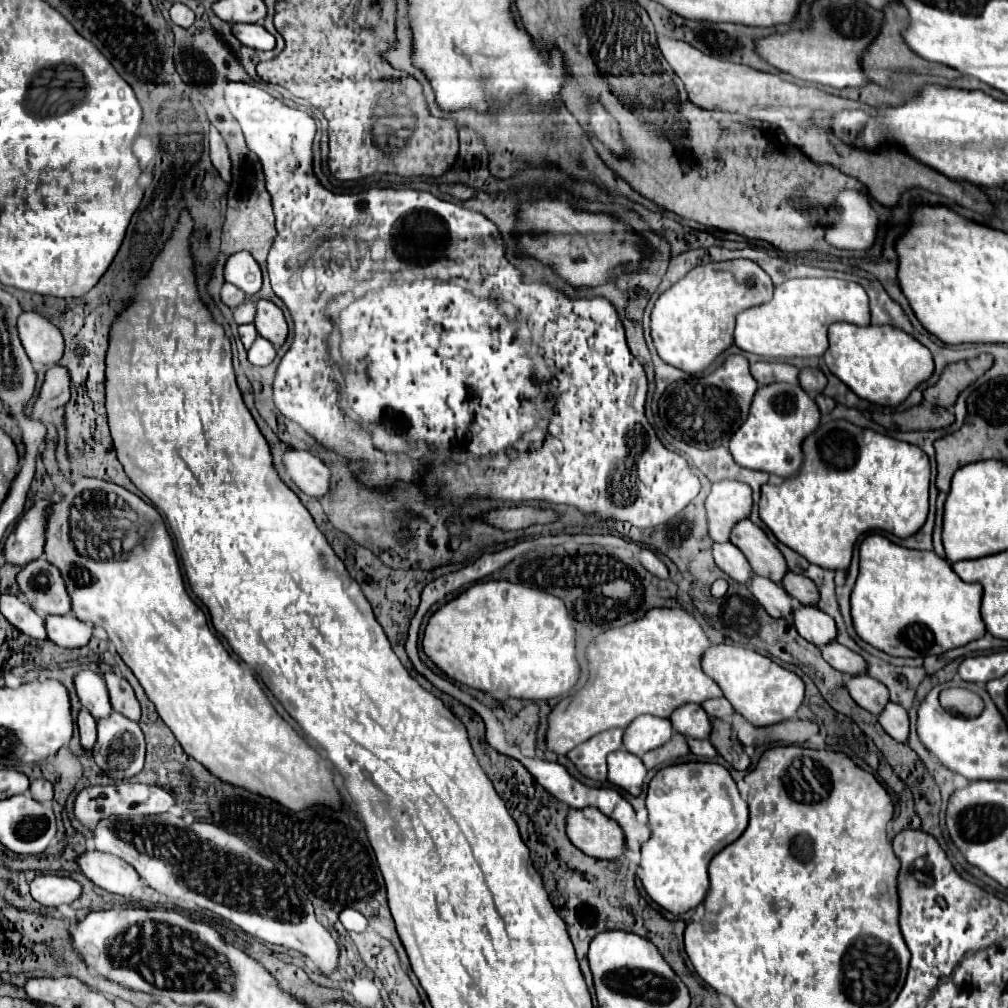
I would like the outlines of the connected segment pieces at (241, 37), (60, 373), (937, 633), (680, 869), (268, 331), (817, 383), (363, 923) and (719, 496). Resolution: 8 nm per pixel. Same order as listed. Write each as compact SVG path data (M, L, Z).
M233 22L231 32L243 46L249 46L255 50L273 50L275 48L275 38L273 38L273 34L269 34L263 28L263 24L237 24L237 22Z
M51 366L45 372L45 380L33 404L31 418L41 420L45 412L61 408L67 400L69 400L69 374L61 366Z
M869 534L859 546L859 576L851 590L851 618L857 636L873 648L903 658L939 656L951 648L965 646L985 634L979 614L981 586L959 580L951 564L935 552L901 548L881 534Z
M687 762L663 768L649 782L647 792L647 810L649 810L649 828L651 838L641 846L641 874L639 880L653 902L673 914L685 914L697 908L709 892L707 866L711 858L721 852L727 844L735 842L747 828L749 812L747 802L741 798L737 784L731 774L715 762Z
M257 300L255 302L257 314L255 314L255 328L257 332L267 338L275 348L279 348L287 338L287 322L283 312L269 300Z
M805 366L805 368L801 368L801 372L799 372L799 384L801 384L801 388L805 388L807 392L809 392L809 390L823 392L823 388L825 388L825 384L827 384L827 378L825 378L825 374L823 374L819 368L809 368L809 366Z
M351 908L343 910L341 916L339 916L339 920L341 920L341 924L343 924L349 932L365 932L365 930L369 928L367 918L365 918L361 912L351 910Z
M721 480L711 486L711 494L705 500L707 528L715 542L729 540L729 528L749 516L751 488L739 480Z

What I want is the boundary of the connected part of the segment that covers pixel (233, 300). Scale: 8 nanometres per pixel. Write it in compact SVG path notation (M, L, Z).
M225 282L221 288L221 300L223 304L227 304L229 308L237 308L237 304L241 304L245 300L245 292L241 292L237 286Z

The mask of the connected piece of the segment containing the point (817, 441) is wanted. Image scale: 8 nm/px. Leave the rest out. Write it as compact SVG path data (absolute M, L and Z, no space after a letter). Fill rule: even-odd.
M831 420L803 440L803 456L803 468L795 478L783 480L779 486L761 486L759 518L779 542L785 542L809 562L829 570L849 568L853 544L863 532L885 530L899 538L909 538L923 526L929 512L931 470L929 458L921 448L869 428L859 428L847 420Z

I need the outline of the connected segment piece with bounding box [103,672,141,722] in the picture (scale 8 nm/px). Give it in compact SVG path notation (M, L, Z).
M105 672L103 678L105 678L107 688L109 688L113 710L117 710L117 712L121 712L127 718L137 722L141 716L141 710L139 710L139 702L135 698L131 684L125 678L119 678L115 672Z

